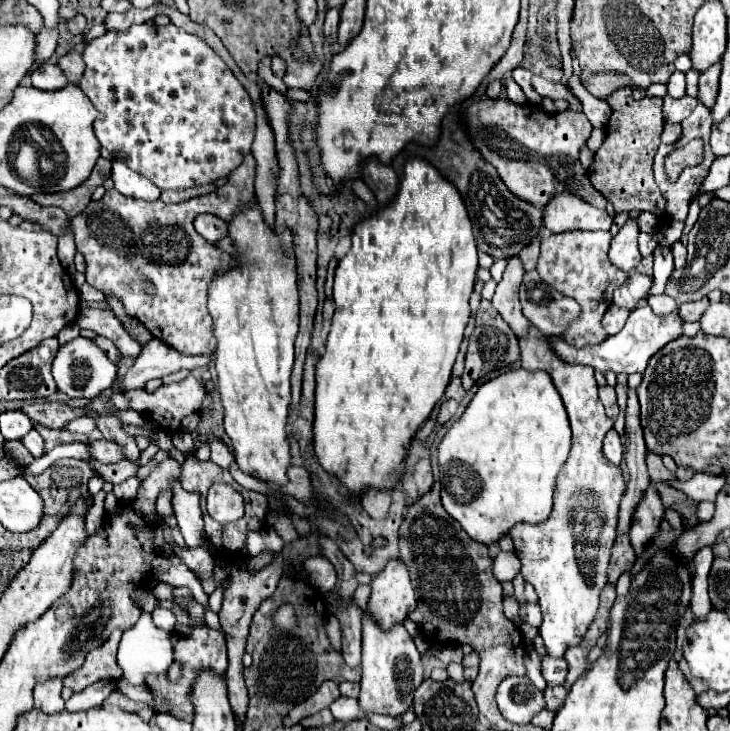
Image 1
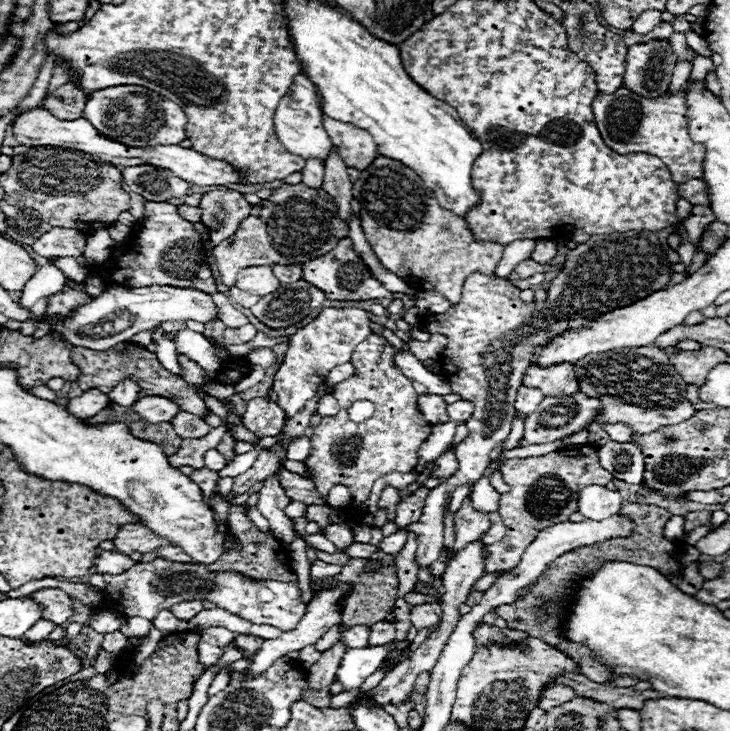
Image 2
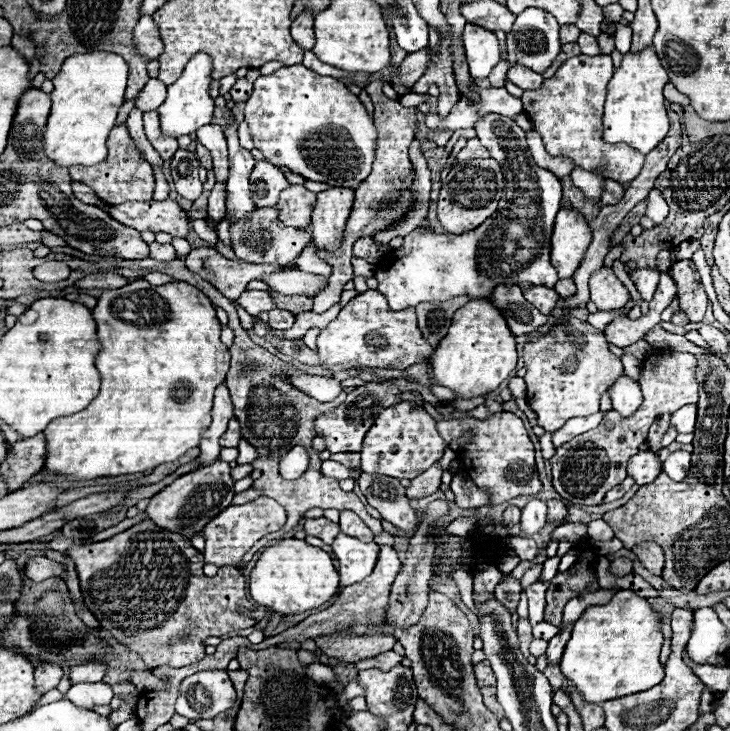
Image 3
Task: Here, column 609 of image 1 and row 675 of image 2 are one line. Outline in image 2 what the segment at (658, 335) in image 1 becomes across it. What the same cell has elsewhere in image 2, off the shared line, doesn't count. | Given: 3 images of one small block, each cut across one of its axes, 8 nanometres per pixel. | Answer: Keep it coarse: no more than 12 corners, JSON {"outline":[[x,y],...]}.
{"outline":[[412,626],[402,642],[350,648],[336,672],[346,690],[360,686],[380,662],[410,645]]}

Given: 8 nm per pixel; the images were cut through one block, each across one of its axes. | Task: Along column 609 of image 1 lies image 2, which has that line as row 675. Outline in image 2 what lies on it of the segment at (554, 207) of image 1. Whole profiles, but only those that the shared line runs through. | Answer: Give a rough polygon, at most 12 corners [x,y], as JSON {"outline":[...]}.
{"outline":[[230,664],[214,676],[208,696],[214,696],[228,686]]}

